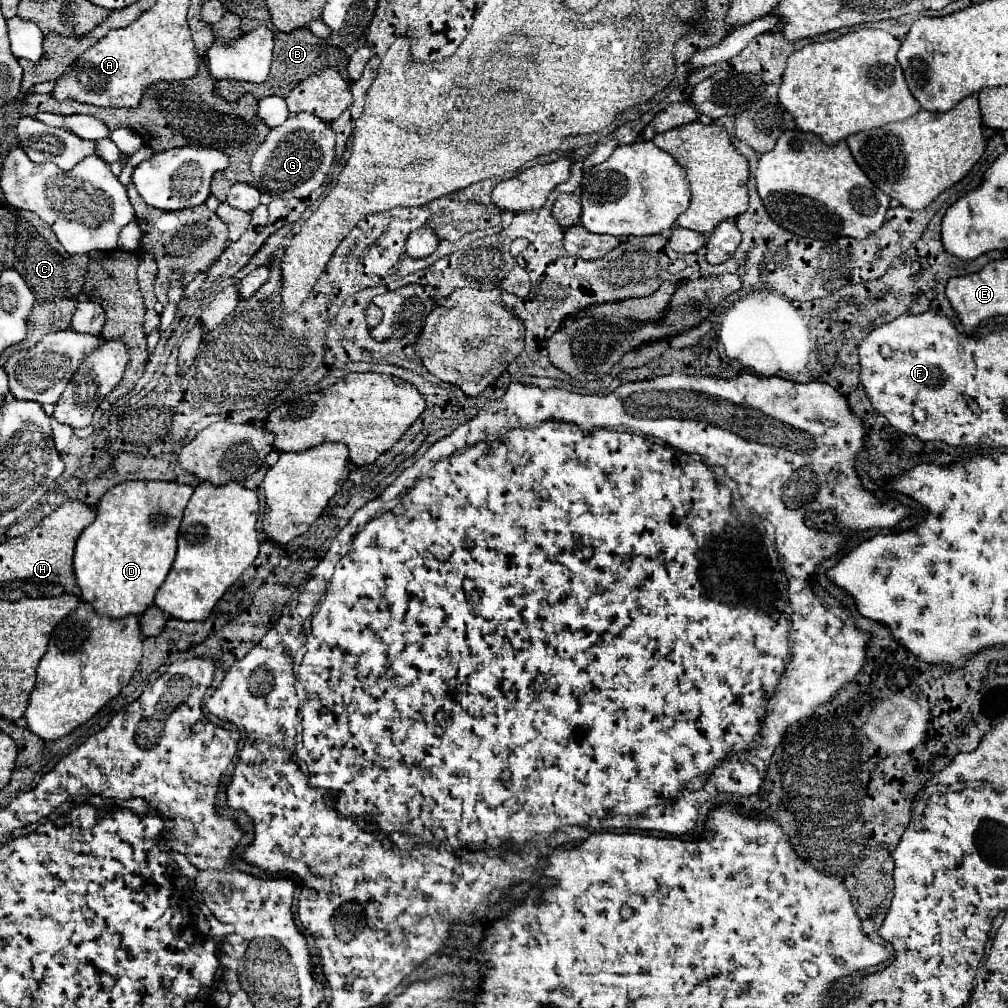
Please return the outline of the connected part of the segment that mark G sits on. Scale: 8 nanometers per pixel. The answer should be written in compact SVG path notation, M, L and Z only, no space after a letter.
M301 112L289 116L281 126L273 128L259 150L255 150L251 158L251 170L255 174L253 184L261 192L269 192L279 198L305 198L323 184L333 162L335 132L321 118Z

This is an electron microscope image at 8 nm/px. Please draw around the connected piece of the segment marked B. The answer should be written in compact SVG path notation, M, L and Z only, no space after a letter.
M309 28L303 30L293 30L291 34L273 30L275 36L275 50L273 50L273 64L271 64L271 72L269 78L261 84L245 84L245 82L227 82L219 80L215 85L215 92L224 100L229 102L237 101L245 92L253 94L257 100L267 98L267 96L287 96L289 90L293 90L305 76L313 74L315 70L323 68L323 66L335 66L341 70L343 78L347 78L347 64L349 64L349 56L335 48L335 46L327 46L327 42L319 40Z

